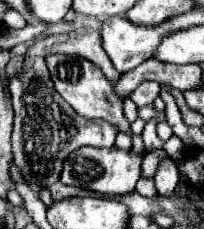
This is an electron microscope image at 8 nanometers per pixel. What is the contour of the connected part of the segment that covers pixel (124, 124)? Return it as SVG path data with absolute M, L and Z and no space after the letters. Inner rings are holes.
M49 55L49 57L45 57L45 63L49 67L51 81L53 81L57 93L75 109L77 115L81 115L85 119L103 119L103 121L115 125L117 131L131 137L135 151L144 150L143 137L131 133L129 121L123 115L123 107L121 107L123 101L119 101L117 95L113 95L113 85L105 79L105 75L101 73L99 67L95 67L87 59L81 59L75 55Z

